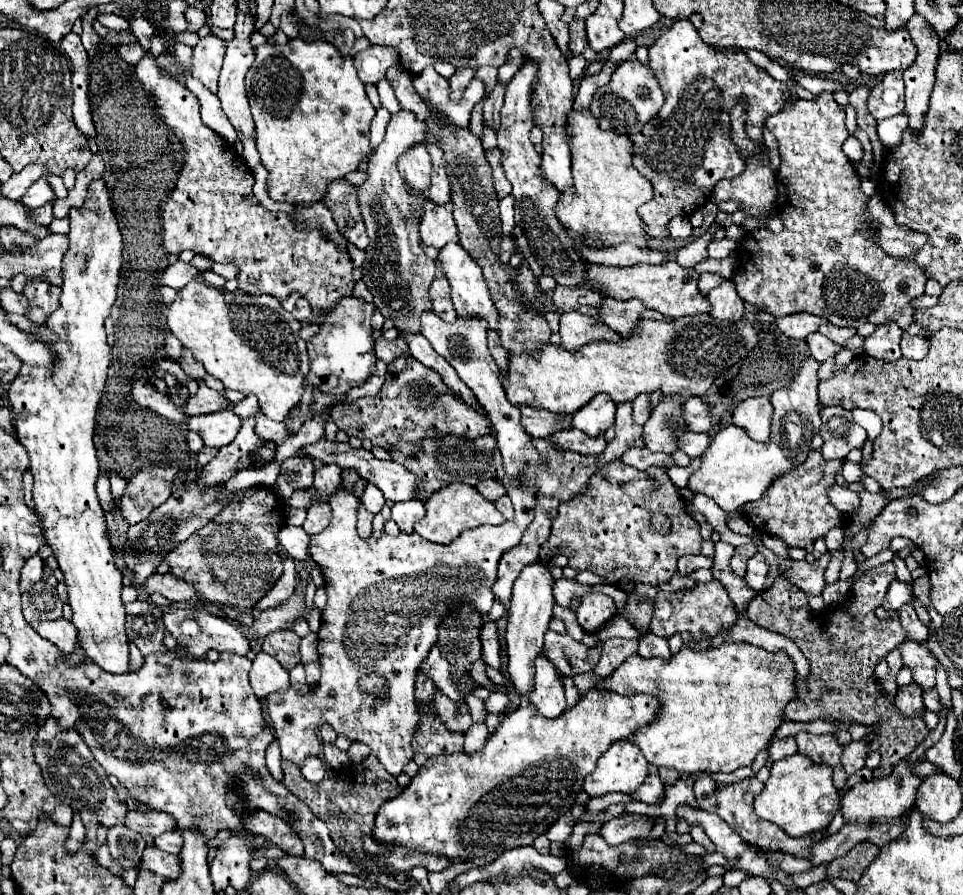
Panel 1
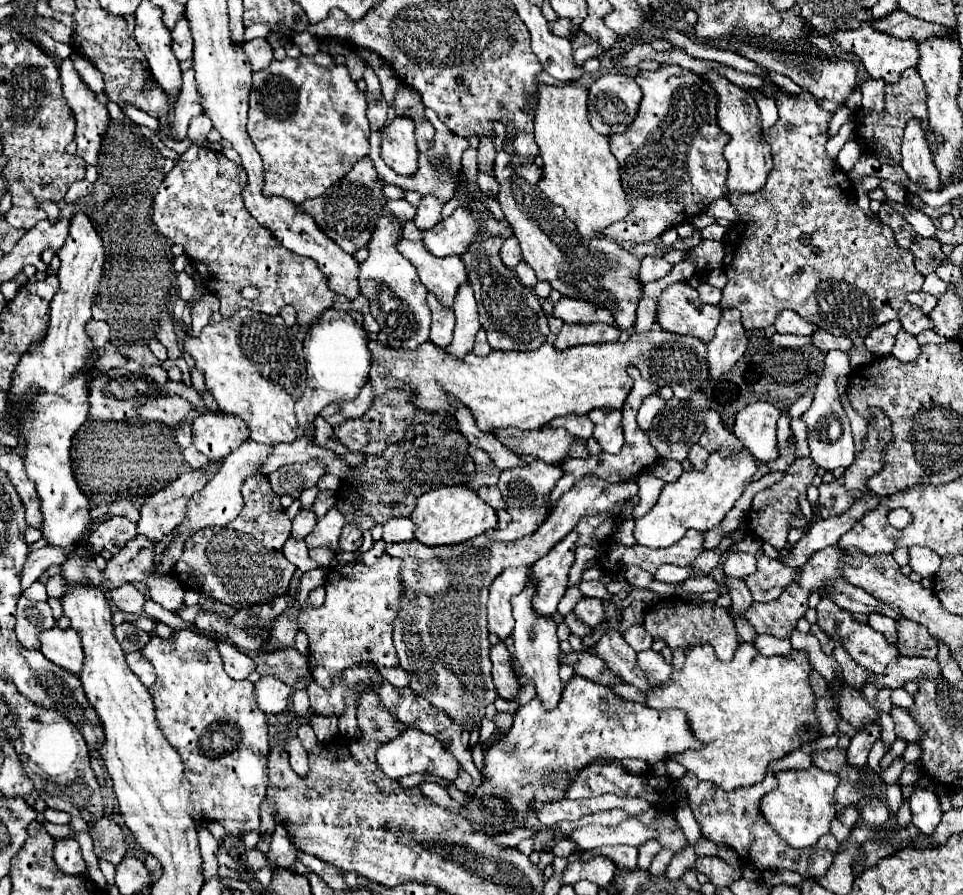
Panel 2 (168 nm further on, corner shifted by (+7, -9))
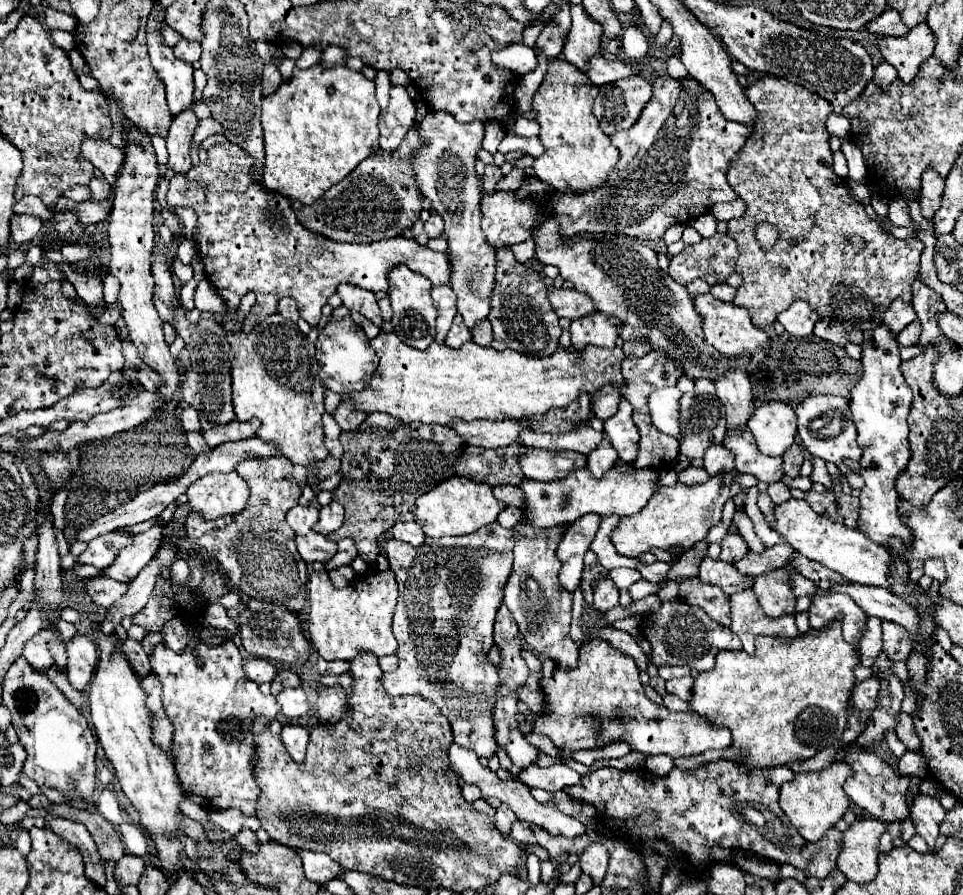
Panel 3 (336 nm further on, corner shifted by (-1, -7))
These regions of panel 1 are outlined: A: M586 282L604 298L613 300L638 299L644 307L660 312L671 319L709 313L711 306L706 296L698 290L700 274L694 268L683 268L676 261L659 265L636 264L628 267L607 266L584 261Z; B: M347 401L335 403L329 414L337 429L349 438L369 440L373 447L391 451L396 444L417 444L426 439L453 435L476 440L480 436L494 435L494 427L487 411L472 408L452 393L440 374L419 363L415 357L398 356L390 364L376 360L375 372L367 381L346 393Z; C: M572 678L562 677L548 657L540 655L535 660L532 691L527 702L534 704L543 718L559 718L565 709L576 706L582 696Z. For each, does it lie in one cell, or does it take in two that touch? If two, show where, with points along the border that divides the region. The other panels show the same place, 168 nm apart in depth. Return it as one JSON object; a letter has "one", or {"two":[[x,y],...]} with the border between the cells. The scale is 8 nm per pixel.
{"A":"one","B":{"two":[[387,364],[382,386],[375,393],[347,401]]},"C":{"two":[[562,677],[561,682],[566,708]]}}

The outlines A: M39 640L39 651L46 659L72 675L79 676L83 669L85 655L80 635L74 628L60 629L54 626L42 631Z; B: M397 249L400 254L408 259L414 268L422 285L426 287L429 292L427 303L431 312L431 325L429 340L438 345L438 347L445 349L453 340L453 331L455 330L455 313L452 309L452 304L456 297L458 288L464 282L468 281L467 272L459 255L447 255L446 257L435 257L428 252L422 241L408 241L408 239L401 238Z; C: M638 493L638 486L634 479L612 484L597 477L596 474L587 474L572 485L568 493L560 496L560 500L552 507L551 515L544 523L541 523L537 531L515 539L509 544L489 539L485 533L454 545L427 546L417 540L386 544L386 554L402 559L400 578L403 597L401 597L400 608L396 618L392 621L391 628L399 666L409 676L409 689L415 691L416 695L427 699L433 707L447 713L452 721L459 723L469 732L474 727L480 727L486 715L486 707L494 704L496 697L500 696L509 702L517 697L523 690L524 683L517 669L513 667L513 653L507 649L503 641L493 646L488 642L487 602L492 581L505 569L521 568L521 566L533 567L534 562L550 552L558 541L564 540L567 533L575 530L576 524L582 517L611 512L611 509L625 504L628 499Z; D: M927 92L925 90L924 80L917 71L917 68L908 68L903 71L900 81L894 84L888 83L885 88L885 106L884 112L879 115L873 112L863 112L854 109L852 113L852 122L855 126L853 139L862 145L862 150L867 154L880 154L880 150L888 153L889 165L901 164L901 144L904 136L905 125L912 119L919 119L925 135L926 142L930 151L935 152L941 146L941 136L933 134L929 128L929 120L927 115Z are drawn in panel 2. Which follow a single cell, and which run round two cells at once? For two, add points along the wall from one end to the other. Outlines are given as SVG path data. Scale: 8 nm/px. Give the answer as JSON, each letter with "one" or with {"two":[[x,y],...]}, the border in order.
{"A":"one","B":{"two":[[429,293],[441,304],[451,308]]},"C":{"two":[[491,646],[489,649],[490,671],[493,685],[499,695]]},"D":"one"}

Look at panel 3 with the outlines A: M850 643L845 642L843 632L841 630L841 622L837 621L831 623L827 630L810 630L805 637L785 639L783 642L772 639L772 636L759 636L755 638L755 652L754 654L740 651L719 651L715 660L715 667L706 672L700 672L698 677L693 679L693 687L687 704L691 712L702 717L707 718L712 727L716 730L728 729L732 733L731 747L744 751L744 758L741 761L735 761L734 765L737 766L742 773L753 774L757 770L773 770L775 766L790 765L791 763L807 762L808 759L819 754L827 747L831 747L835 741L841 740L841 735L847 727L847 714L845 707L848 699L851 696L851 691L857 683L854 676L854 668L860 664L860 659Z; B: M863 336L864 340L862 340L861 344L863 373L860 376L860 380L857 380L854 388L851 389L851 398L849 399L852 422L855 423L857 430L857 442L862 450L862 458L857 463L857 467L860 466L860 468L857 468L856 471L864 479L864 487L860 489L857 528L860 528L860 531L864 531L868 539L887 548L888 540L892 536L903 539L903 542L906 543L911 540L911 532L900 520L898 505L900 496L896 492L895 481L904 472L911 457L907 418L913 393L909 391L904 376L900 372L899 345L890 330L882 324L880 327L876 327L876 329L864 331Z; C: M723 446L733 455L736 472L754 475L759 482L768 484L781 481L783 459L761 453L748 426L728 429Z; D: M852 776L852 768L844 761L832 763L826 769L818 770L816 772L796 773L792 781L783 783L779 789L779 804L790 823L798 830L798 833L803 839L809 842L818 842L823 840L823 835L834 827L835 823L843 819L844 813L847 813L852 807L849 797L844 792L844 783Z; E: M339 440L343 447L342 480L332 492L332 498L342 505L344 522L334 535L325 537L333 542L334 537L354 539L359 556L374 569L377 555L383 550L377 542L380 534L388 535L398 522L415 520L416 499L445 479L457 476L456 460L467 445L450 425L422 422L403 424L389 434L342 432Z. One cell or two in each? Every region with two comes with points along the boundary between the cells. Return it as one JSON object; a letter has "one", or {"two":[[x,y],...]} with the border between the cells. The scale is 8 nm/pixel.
{"A":"one","B":"one","C":"one","D":"one","E":"one"}

